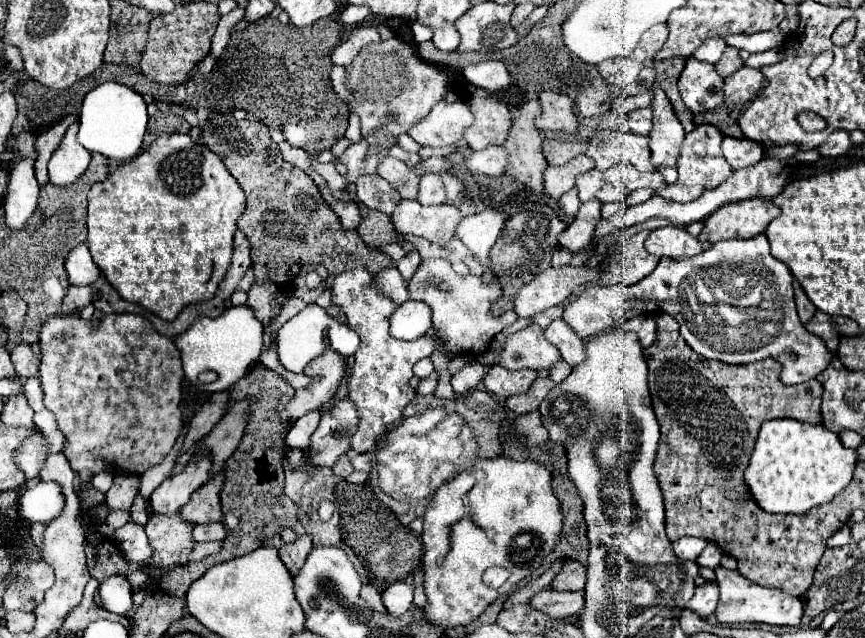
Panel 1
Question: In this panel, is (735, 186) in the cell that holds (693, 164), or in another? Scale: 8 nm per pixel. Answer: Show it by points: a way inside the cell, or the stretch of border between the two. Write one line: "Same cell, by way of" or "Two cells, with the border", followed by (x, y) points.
Two cells, with the border (657, 194), (668, 201), (689, 203), (703, 195), (704, 191), (725, 183), (733, 171)

